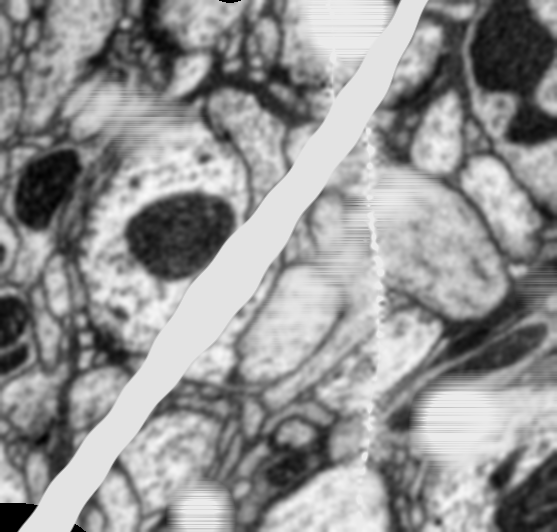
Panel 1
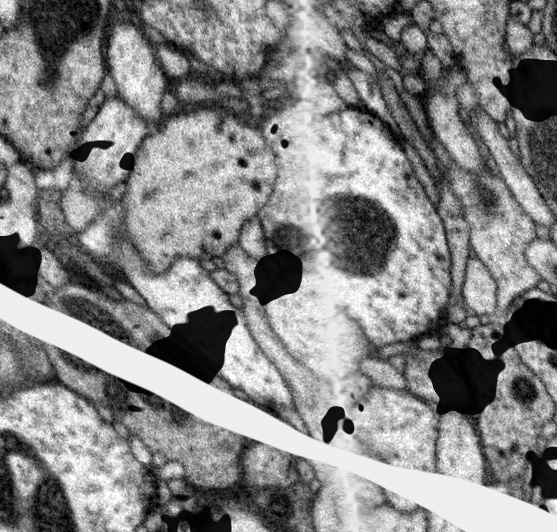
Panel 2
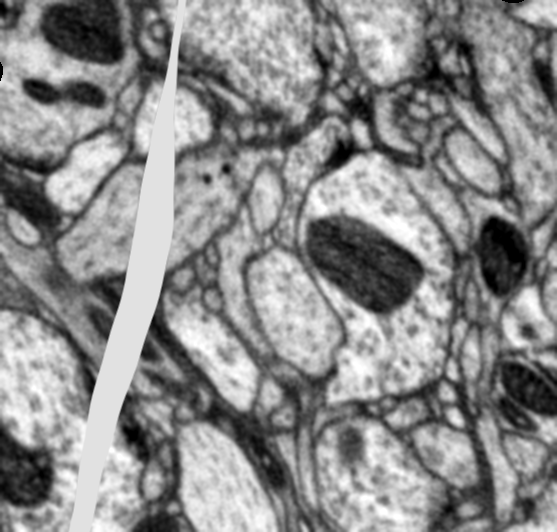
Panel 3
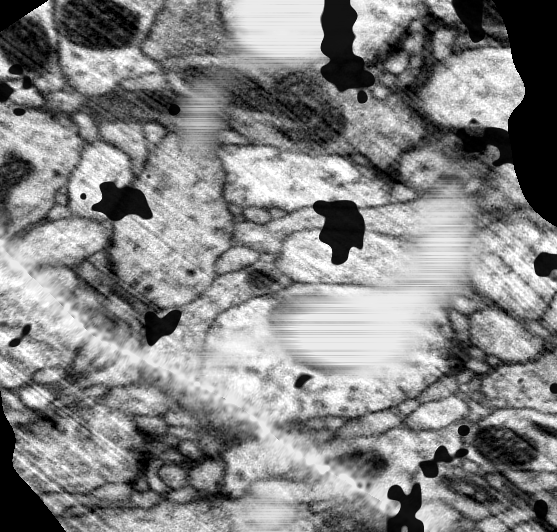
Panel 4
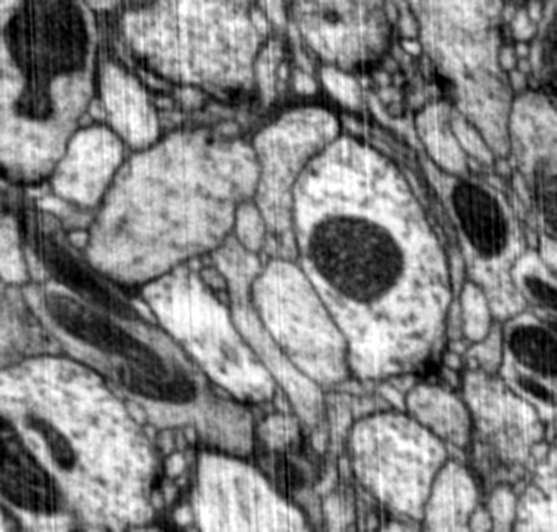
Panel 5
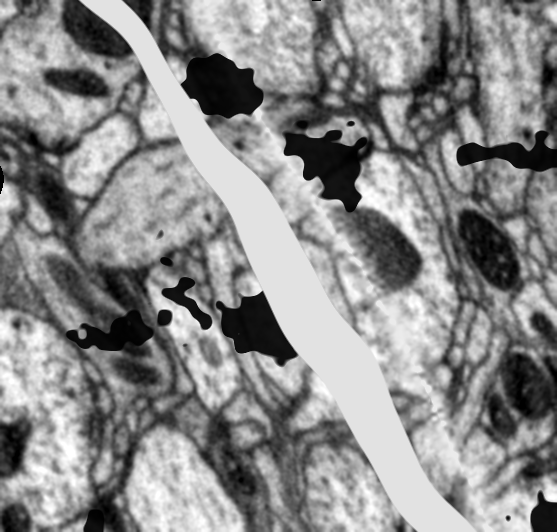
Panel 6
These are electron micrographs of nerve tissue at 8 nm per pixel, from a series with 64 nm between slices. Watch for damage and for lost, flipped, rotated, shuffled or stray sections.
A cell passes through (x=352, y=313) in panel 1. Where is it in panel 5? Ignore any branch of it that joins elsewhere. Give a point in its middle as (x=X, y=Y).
(x=239, y=268)

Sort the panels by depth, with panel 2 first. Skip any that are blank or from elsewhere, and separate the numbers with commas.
2, 4, 5, 1, 6, 3

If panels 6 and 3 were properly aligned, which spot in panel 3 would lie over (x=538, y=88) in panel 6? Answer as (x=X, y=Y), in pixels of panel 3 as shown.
(x=539, y=86)

